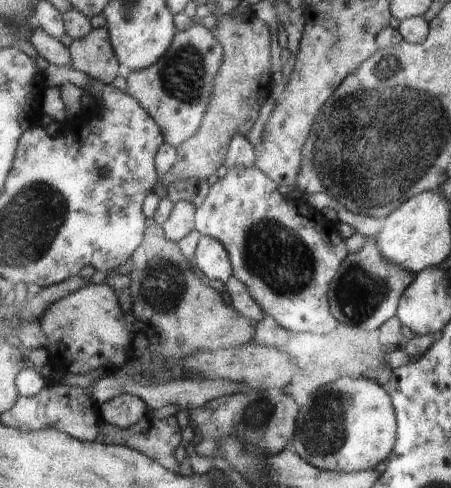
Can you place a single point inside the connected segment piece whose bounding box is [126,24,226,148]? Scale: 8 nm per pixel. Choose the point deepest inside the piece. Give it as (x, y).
(178, 90)

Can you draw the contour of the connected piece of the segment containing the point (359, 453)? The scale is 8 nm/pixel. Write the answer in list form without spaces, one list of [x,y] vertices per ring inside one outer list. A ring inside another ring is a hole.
[[[338,378],[314,392],[300,412],[300,428],[294,434],[297,455],[325,471],[372,471],[394,450],[398,417],[391,395],[366,378]]]

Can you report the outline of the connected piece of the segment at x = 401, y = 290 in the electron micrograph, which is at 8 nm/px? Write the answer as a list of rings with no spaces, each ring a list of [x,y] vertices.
[[[366,237],[367,241],[364,246],[355,253],[348,255],[342,261],[342,264],[335,272],[332,282],[330,282],[330,290],[328,290],[328,300],[330,300],[330,312],[332,316],[340,322],[340,324],[350,324],[350,326],[358,326],[364,330],[376,330],[380,328],[389,318],[398,314],[399,300],[405,294],[407,288],[414,282],[416,273],[401,269],[399,266],[392,264],[383,253],[379,251],[379,247],[374,237]]]

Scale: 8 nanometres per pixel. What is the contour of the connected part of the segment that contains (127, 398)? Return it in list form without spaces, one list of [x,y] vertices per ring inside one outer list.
[[[130,393],[121,394],[99,407],[103,422],[123,429],[138,424],[150,412],[150,406],[143,397]]]

